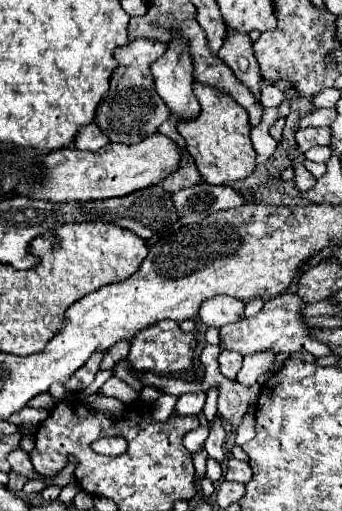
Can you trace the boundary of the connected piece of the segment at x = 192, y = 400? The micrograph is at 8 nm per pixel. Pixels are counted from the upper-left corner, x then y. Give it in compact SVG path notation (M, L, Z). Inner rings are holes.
M186 393L186 395L182 395L182 405L178 403L178 407L182 407L186 415L198 415L202 411L202 407L204 407L204 401L206 401L204 393L198 393L198 395Z

